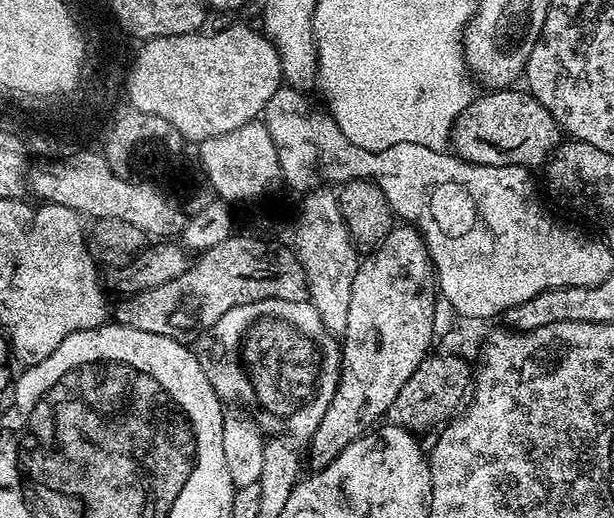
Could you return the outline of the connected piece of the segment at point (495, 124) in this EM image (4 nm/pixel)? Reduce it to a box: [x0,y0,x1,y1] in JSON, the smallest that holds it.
[449,87,561,167]

